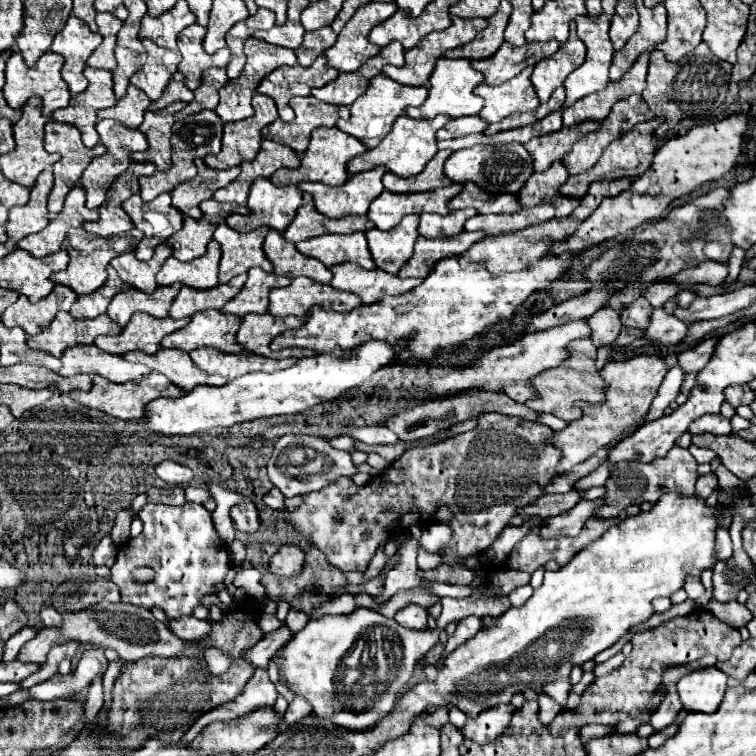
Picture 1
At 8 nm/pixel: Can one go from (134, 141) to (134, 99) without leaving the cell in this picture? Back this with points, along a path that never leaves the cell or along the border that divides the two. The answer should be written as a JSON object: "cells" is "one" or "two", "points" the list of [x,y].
{"cells":"two","points":[[99,120],[109,118],[116,119],[116,121],[120,121],[120,123],[124,123],[124,125],[127,125],[128,127],[138,128]]}

